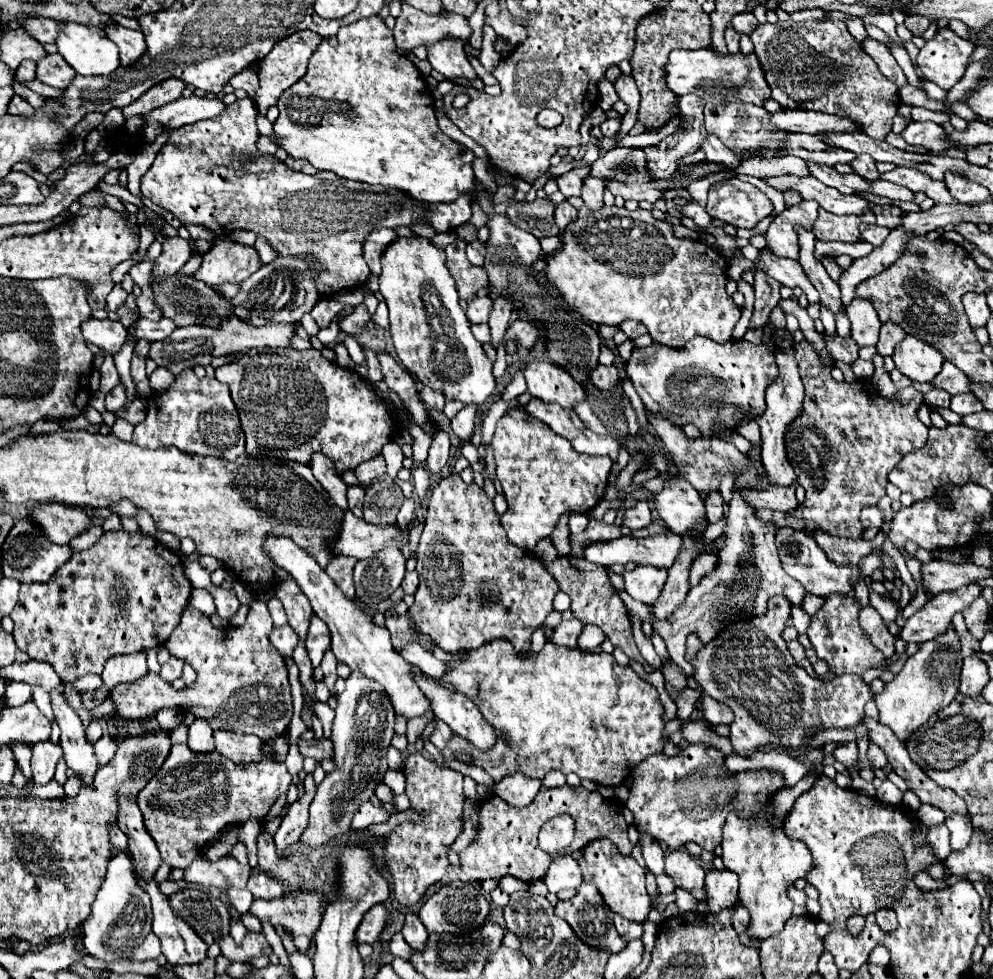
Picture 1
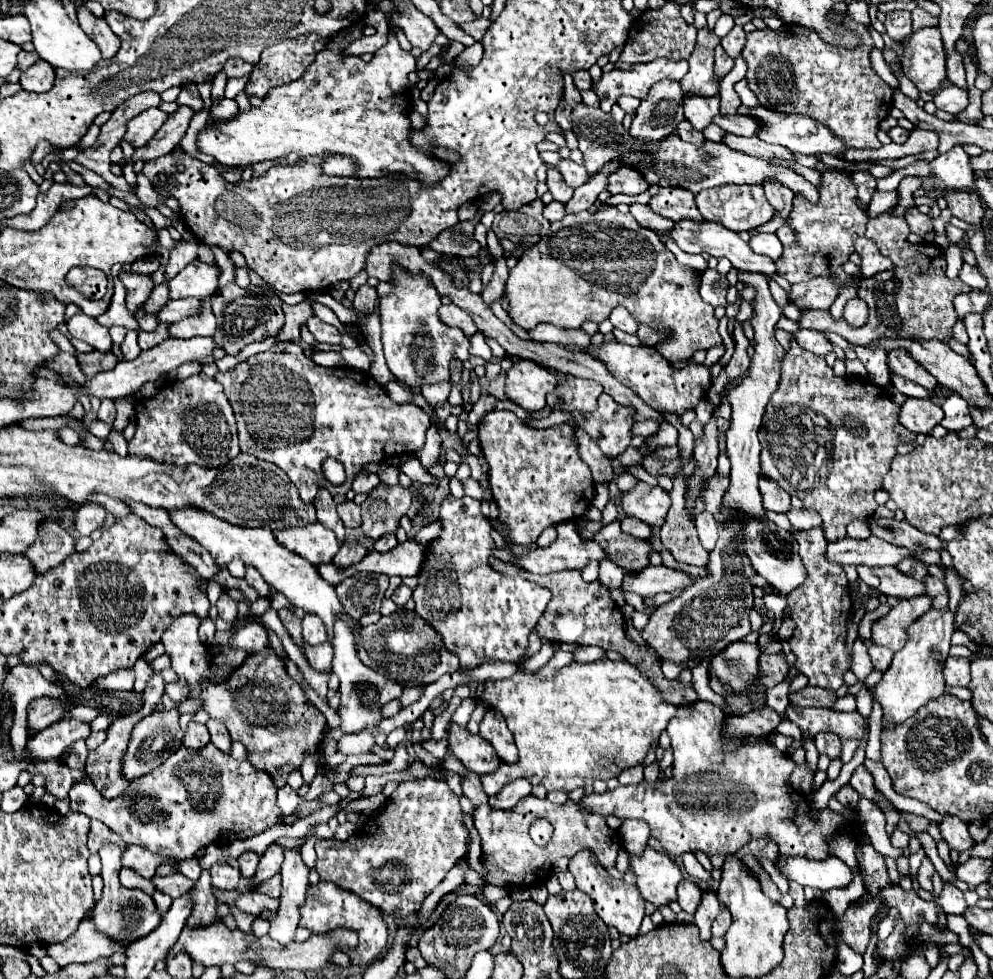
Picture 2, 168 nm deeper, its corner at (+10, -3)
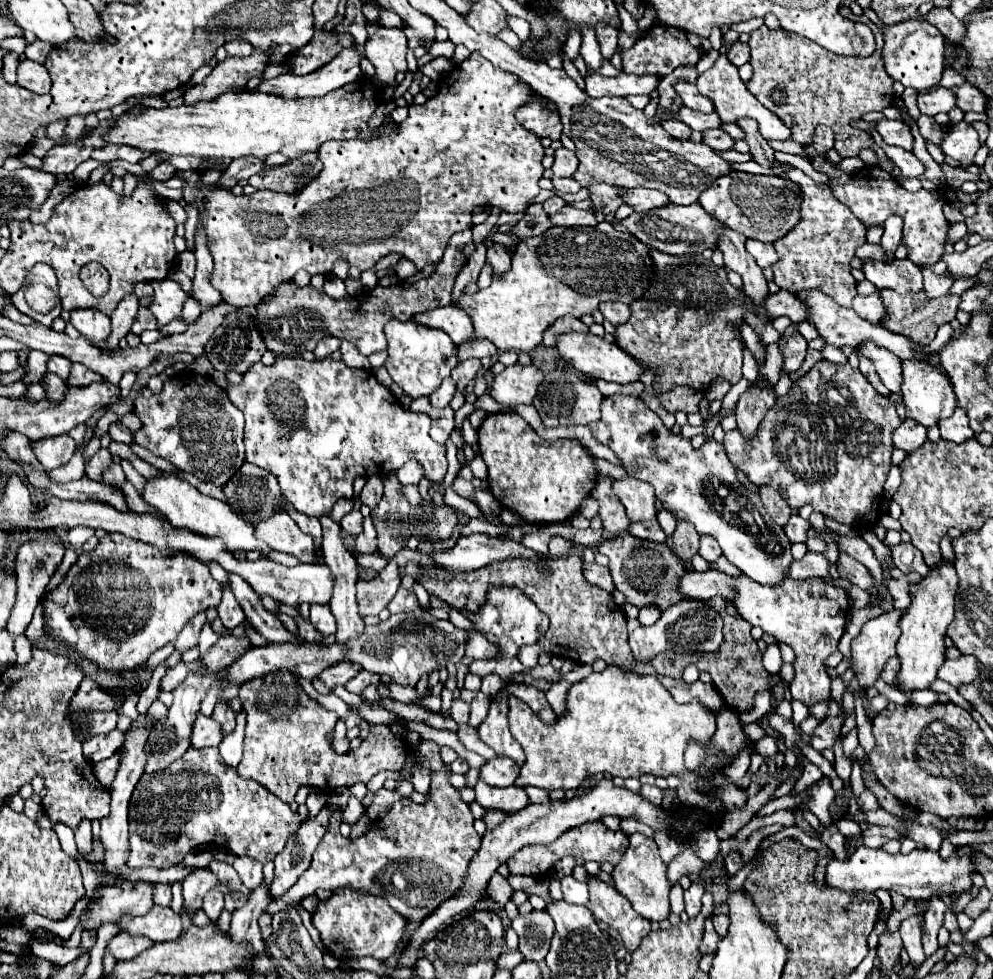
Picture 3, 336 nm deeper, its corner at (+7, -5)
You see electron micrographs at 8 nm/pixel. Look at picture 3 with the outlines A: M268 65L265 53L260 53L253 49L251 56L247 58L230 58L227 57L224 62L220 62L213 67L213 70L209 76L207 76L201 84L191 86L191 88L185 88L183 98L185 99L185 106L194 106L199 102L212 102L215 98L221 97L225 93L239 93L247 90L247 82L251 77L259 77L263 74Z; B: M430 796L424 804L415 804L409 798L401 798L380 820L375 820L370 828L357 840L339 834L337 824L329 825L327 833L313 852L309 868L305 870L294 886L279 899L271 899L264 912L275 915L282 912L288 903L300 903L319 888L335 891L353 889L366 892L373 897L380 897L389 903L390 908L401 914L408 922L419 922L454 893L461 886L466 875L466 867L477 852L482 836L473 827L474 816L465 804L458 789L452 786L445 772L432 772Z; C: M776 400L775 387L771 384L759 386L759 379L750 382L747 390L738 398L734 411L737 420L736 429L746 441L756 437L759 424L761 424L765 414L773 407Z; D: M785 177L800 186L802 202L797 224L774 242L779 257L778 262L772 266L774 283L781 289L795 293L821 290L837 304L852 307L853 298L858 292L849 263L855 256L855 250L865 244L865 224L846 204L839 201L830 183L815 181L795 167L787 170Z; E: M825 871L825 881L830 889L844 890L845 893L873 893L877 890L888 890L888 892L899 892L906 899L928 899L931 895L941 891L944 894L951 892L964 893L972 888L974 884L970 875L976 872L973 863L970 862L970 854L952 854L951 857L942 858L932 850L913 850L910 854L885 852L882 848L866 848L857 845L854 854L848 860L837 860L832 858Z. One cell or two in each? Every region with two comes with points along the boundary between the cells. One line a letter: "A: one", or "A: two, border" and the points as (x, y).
A: one
B: one
C: one
D: one
E: one

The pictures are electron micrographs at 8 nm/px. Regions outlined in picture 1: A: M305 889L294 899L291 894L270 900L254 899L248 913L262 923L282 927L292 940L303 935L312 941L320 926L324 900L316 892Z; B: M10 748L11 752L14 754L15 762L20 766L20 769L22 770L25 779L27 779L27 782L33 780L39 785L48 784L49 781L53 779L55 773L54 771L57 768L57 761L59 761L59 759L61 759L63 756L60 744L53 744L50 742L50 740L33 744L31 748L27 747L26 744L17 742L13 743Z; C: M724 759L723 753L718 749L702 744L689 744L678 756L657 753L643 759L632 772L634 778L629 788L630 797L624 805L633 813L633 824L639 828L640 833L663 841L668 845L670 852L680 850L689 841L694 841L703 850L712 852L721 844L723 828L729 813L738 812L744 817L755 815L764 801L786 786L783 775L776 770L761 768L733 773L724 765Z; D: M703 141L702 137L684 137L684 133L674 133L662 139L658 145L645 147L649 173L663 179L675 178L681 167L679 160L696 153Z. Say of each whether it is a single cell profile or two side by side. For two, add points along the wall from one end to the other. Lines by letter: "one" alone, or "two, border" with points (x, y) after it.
A: one
B: two, border (31, 748), (30, 776), (32, 779)
C: one
D: one

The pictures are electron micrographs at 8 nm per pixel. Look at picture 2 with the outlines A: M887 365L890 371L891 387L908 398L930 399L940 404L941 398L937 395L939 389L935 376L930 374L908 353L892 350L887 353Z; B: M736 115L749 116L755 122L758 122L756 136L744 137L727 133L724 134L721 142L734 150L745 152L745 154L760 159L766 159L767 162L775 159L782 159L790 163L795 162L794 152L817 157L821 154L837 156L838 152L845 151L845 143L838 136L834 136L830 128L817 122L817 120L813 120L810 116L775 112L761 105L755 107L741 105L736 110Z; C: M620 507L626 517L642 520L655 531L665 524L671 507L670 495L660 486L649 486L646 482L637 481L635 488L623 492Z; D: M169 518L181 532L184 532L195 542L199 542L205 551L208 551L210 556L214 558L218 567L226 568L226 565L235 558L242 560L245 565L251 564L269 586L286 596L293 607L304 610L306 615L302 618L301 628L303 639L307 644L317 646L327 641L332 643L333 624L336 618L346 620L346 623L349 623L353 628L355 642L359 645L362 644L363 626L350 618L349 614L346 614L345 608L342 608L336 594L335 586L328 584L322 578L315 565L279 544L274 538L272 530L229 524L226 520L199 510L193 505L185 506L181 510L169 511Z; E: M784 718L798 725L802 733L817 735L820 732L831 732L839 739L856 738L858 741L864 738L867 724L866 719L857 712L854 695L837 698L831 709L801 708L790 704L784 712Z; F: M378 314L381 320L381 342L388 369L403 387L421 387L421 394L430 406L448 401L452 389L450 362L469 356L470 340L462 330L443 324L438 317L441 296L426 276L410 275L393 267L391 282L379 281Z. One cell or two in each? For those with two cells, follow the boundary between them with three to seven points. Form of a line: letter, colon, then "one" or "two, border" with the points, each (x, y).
A: two, border (890, 371), (893, 370), (903, 377), (914, 381), (933, 396), (937, 396)
B: two, border (755, 136), (768, 143), (785, 147), (792, 153)
C: one
D: two, border (306, 613), (314, 613), (322, 621), (327, 640)
E: two, border (830, 709), (836, 711), (856, 711)
F: two, border (449, 382), (437, 381), (426, 383), (421, 387)

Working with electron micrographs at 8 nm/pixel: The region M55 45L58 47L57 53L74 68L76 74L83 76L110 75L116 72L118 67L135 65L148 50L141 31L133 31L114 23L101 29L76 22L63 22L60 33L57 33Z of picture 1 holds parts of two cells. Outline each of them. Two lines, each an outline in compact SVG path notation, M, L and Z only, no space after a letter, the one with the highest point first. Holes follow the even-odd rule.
M63 22L55 45L78 75L107 76L121 67L116 43L97 26Z
M109 24L102 29L112 42L116 43L120 55L120 66L135 65L146 54L148 46L141 31L127 29L117 24Z

